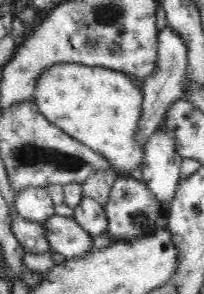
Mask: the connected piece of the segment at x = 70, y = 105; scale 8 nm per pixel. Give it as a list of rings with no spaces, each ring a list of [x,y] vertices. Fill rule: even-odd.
[[[67,63],[44,69],[32,96],[37,110],[47,121],[109,160],[113,172],[120,176],[127,176],[143,165],[145,144],[137,140],[143,98],[142,90],[125,72]]]

